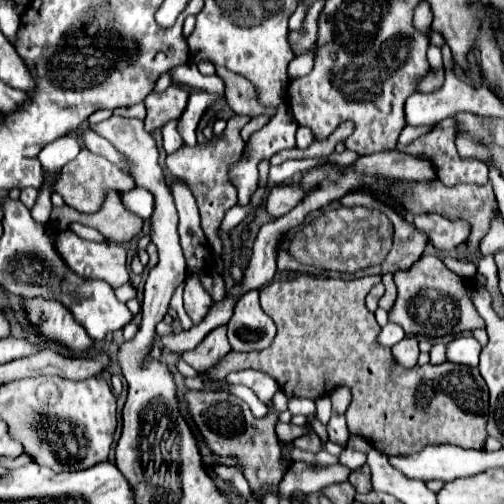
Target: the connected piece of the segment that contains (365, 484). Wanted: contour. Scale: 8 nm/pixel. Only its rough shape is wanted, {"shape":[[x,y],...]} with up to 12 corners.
{"shape":[[364,464],[352,472],[352,484],[360,492],[372,491],[370,468]]}

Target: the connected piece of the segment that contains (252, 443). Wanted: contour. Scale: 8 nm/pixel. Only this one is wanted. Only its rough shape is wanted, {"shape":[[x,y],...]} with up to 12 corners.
{"shape":[[222,392],[184,402],[206,446],[234,454],[254,494],[288,468],[274,432],[288,398],[266,418]]}

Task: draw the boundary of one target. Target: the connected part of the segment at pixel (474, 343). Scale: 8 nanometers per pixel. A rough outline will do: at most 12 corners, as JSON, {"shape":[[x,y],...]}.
{"shape":[[472,334],[446,344],[446,360],[478,366],[482,346]]}

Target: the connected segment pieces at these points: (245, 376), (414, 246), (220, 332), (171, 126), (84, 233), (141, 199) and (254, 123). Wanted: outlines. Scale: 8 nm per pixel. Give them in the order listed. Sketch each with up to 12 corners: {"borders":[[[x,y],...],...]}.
{"borders":[[[242,370],[226,376],[226,382],[244,384],[270,404],[278,390],[272,376],[258,370]],[[378,204],[394,224],[394,246],[380,274],[408,270],[424,252],[426,236],[396,210]],[[226,326],[212,330],[182,358],[196,372],[230,352]],[[176,122],[162,128],[166,154],[176,152],[184,144],[176,132]],[[72,224],[70,230],[86,240],[106,242],[100,232],[90,226]],[[136,186],[122,192],[128,212],[148,220],[154,197]],[[256,116],[240,132],[243,140],[260,130],[270,118]]]}

